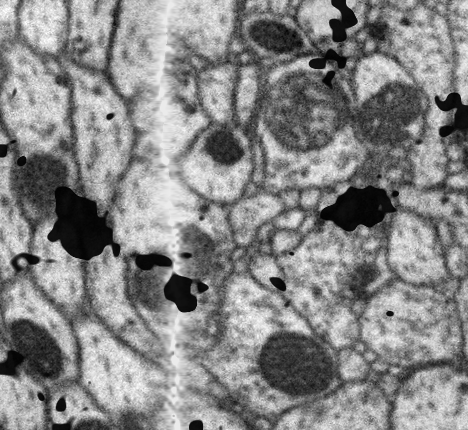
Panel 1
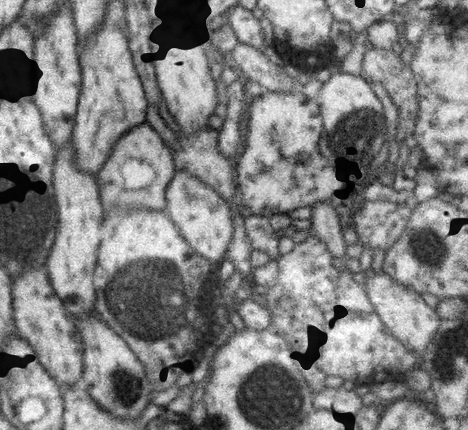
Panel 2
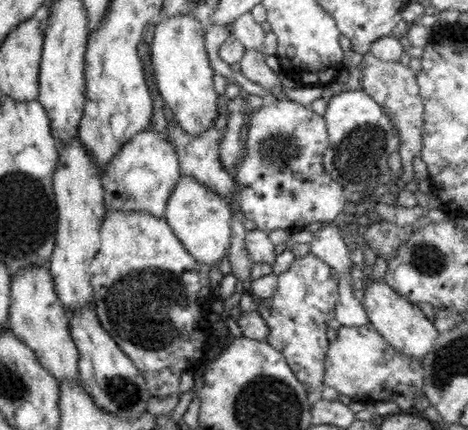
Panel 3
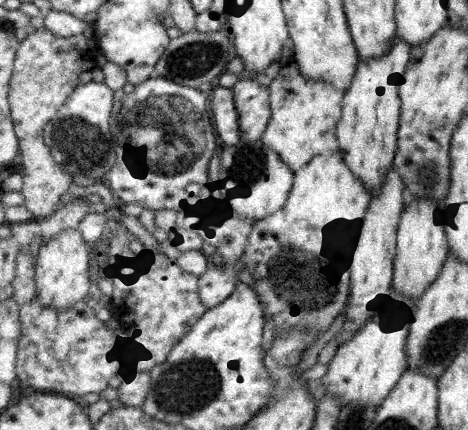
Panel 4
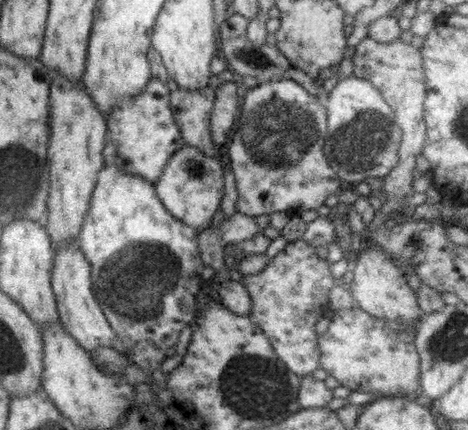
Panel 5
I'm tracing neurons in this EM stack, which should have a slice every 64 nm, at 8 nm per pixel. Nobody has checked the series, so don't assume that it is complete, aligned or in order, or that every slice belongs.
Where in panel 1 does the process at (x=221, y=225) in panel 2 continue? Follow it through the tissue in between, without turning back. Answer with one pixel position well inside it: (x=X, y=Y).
(x=220, y=163)

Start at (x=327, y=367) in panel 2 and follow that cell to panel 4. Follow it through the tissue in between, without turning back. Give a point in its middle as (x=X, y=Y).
(x=69, y=352)

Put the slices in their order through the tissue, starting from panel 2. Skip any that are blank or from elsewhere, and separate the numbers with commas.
2, 3, 5, 1, 4

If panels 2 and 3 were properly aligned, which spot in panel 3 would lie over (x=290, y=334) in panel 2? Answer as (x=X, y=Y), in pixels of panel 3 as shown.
(x=289, y=350)

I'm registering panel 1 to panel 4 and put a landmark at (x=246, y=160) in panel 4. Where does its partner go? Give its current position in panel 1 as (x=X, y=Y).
(x=224, y=139)

